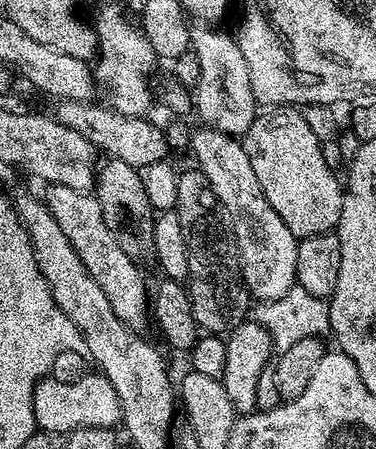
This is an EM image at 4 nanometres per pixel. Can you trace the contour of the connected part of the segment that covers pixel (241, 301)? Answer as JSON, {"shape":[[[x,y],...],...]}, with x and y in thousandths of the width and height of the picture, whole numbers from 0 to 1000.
{"shape":[[[484,376],[471,390],[476,437],[465,461],[487,508],[487,543],[497,543],[497,653],[527,728],[545,744],[598,748],[638,717],[654,715],[668,690],[668,657],[641,621],[630,550],[561,401],[551,401],[535,376],[511,376]]]}

